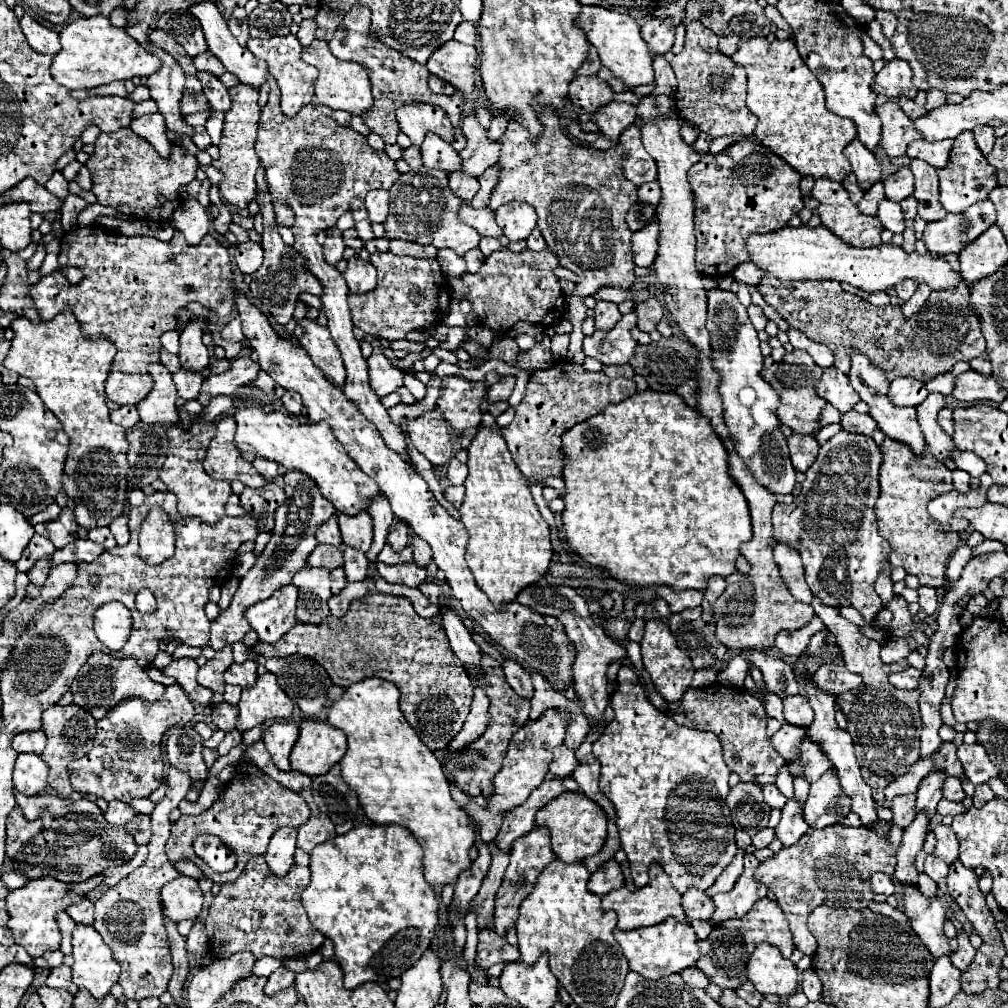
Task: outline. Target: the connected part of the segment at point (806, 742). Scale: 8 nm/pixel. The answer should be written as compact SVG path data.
M805 729L805 737L801 741L801 747L799 747L799 757L795 761L787 761L785 765L793 777L801 775L809 783L819 779L827 769L835 769L831 765L829 757L823 753L823 749L819 749L819 745L815 745L815 741L811 741L807 729Z

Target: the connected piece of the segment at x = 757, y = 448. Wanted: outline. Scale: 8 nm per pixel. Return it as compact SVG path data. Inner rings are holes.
M717 287L711 289L707 297L707 331L711 333L713 369L721 377L719 395L723 399L723 419L729 429L729 437L745 467L767 491L773 495L789 495L795 487L795 469L789 457L787 439L781 431L781 423L777 421L779 395L759 373L763 369L763 355L757 331L735 293Z

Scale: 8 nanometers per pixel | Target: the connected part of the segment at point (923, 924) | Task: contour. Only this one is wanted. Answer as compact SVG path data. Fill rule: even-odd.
M903 885L903 911L911 919L913 931L925 943L933 957L949 955L949 943L943 935L945 907L939 897L927 897L919 885Z

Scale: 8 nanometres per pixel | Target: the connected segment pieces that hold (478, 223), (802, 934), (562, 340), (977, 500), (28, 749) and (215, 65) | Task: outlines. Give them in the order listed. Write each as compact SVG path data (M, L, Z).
M463 203L459 209L459 219L467 225L471 225L473 229L477 229L481 235L489 235L489 237L499 237L503 231L499 229L499 225L495 223L495 213L491 209L473 209L469 203Z
M835 823L821 831L809 829L795 845L783 847L777 855L765 859L757 867L755 877L775 893L777 903L789 921L795 947L813 957L817 945L807 929L807 915L817 905L865 909L873 901L869 877L875 871L895 871L895 851L889 841L877 837L873 829Z
M569 333L555 335L551 339L551 353L555 353L555 357L565 357L567 355L567 347L569 347Z
M985 473L981 477L981 491L969 491L969 495L967 493L959 493L959 491L949 491L949 493L943 493L943 495L935 497L927 505L927 511L929 511L931 519L937 521L939 525L943 525L943 529L951 529L953 513L959 507L981 507L981 503L983 503L983 491L991 483L993 483L993 479L989 477L989 473Z
M37 729L37 731L23 731L23 733L17 733L13 737L13 749L17 753L43 753L45 749L45 739L43 737L43 731Z
M211 51L197 55L193 61L195 61L195 67L197 67L199 71L211 71L211 73L213 73L213 75L217 75L217 77L225 73L223 63L221 63L221 61L211 53Z

